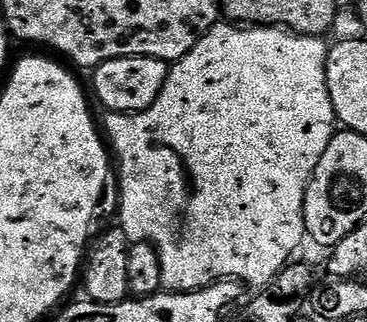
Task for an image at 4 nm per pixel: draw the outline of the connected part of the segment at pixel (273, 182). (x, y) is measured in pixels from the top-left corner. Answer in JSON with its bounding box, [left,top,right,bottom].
[104,25,336,291]

